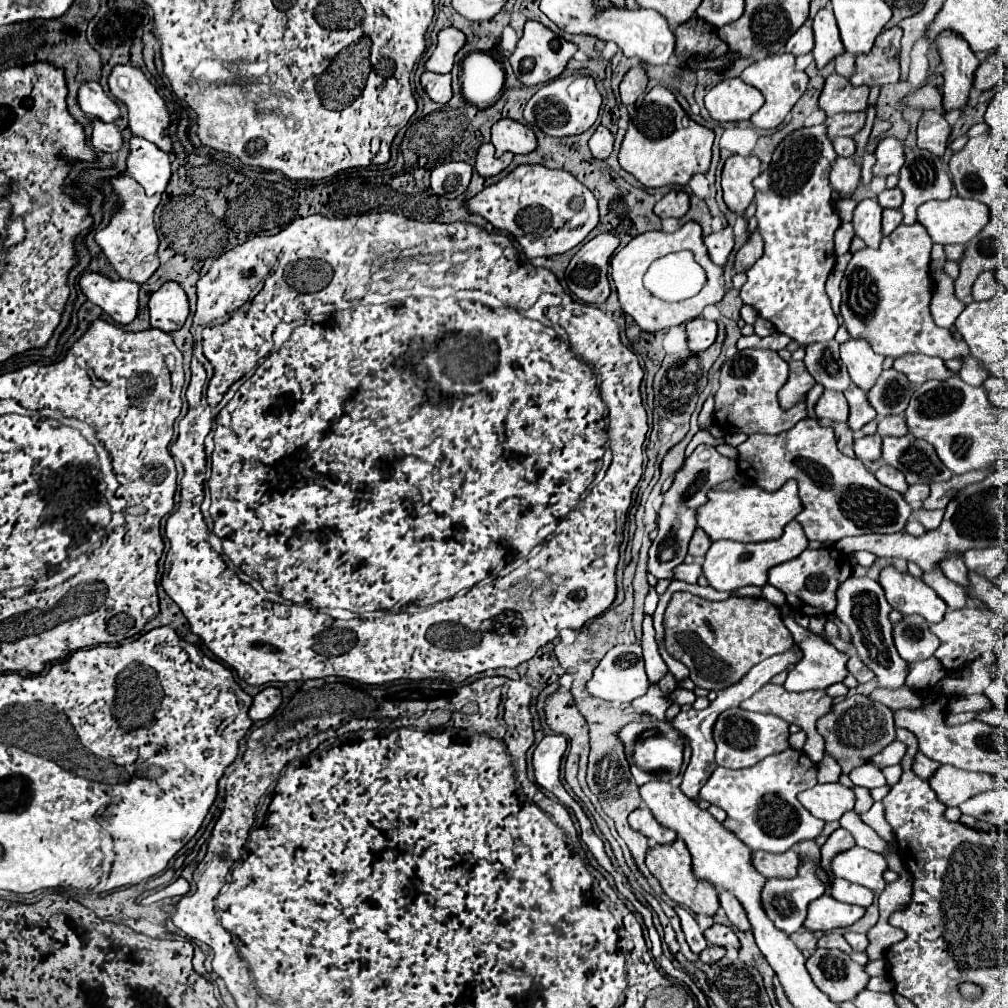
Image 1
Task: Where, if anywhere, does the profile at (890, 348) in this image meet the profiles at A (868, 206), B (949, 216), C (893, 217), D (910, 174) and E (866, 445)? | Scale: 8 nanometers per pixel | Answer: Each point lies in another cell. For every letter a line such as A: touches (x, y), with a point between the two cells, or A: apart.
A: touches (879, 244)
B: touches (926, 230)
C: touches (893, 230)
D: touches (910, 223)
E: apart

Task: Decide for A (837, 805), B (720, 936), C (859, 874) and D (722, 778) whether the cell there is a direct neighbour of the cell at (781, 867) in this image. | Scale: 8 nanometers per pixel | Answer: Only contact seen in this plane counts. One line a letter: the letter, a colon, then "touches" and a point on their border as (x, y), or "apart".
A: apart
B: apart
C: apart
D: touches (773, 852)

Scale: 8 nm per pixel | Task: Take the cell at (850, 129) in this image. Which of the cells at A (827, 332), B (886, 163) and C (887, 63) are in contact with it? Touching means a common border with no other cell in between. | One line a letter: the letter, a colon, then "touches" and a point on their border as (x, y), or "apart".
A: touches (828, 131)
B: apart
C: apart

